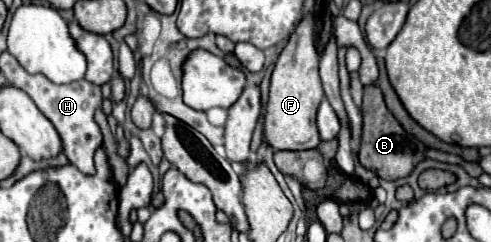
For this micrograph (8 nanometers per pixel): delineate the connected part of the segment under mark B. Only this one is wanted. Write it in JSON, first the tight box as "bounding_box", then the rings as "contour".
{"bounding_box":[360,85,426,181],"contour":[[[376,85],[364,87],[364,103],[362,103],[362,147],[360,147],[360,163],[374,171],[380,179],[396,181],[408,177],[414,167],[426,159],[426,147],[416,137],[408,135],[402,125],[396,121],[396,117],[386,109],[386,103],[382,99],[382,93]]]}

